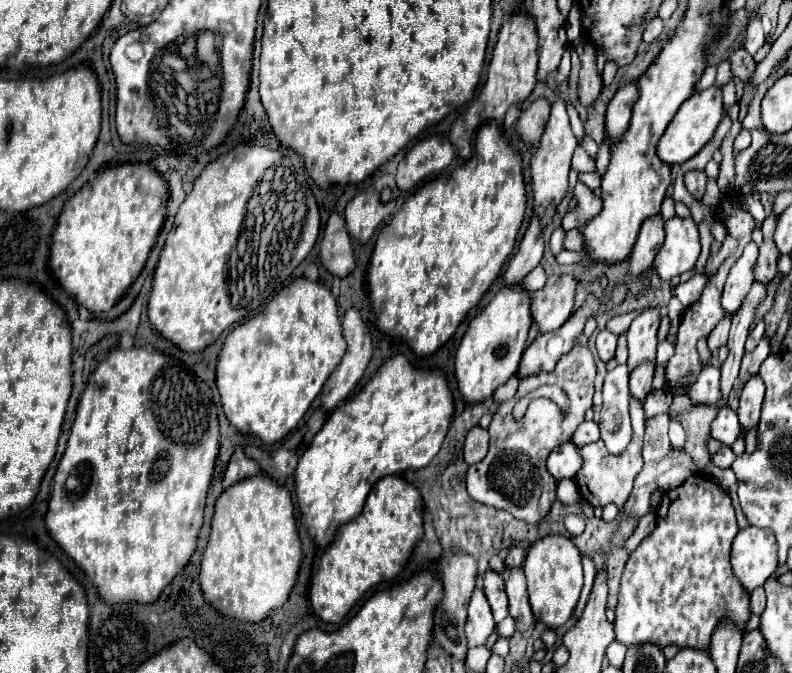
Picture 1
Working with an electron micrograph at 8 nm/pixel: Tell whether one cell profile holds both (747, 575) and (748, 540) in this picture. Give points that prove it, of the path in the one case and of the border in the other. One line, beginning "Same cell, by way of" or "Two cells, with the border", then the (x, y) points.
Same cell, by way of (755, 571), (751, 549)

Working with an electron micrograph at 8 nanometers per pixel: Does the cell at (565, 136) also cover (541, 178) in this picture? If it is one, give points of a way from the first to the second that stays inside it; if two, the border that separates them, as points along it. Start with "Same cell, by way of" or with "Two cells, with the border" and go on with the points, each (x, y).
Same cell, by way of (561, 155)

